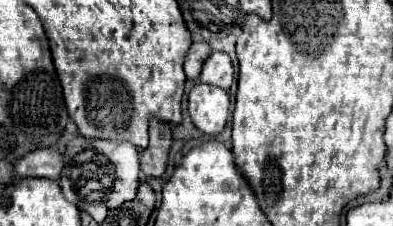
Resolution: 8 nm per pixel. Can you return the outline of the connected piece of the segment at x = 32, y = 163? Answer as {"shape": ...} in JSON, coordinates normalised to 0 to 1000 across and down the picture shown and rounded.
{"shape":[[[97,655],[41,717],[41,779],[148,796],[163,743],[163,690],[137,655]]]}

